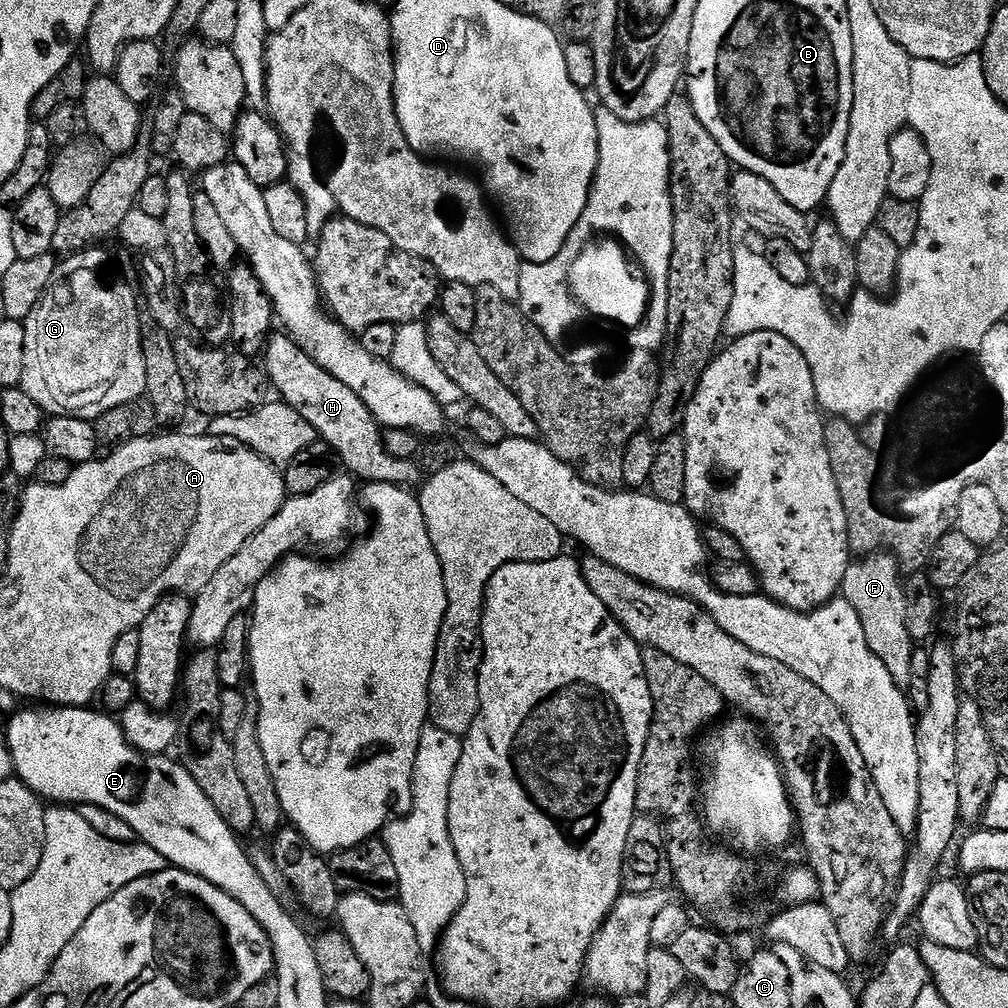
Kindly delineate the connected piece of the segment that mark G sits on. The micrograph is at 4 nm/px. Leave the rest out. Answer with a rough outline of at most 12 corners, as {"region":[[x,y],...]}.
{"region":[[93,246],[23,321],[48,414],[141,399],[142,312]]}

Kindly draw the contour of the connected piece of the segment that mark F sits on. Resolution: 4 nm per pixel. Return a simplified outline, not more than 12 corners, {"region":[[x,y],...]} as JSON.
{"region":[[896,557],[848,565],[840,587],[866,643],[903,689],[917,645]]}

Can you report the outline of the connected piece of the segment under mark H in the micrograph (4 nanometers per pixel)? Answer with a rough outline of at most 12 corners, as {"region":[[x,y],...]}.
{"region":[[287,334],[262,371],[357,481],[419,485],[366,402]]}

